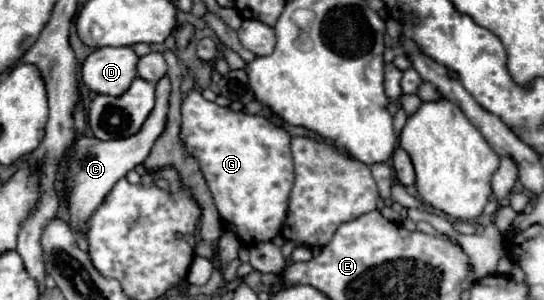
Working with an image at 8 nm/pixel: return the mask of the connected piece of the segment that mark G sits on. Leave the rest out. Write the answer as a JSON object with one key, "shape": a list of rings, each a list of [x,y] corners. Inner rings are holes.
{"shape":[[[192,90],[182,102],[180,136],[188,152],[200,162],[220,218],[236,226],[240,242],[252,246],[272,240],[284,224],[286,200],[294,182],[290,134],[262,114],[234,112],[216,102],[208,102],[200,92]],[[280,154],[286,154],[288,168],[282,168]]]}

